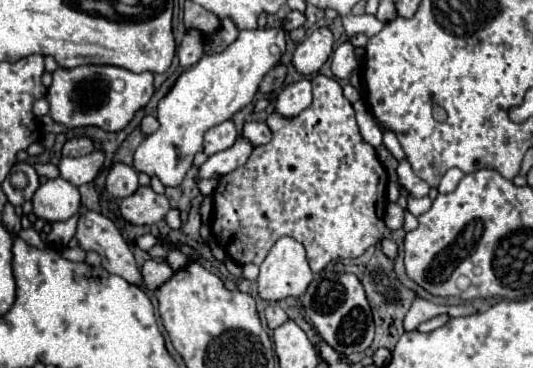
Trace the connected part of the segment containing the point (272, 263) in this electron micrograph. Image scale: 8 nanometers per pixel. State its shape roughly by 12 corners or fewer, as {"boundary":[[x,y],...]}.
{"boundary":[[281,237],[261,263],[259,295],[301,297],[313,277],[303,245]]}

